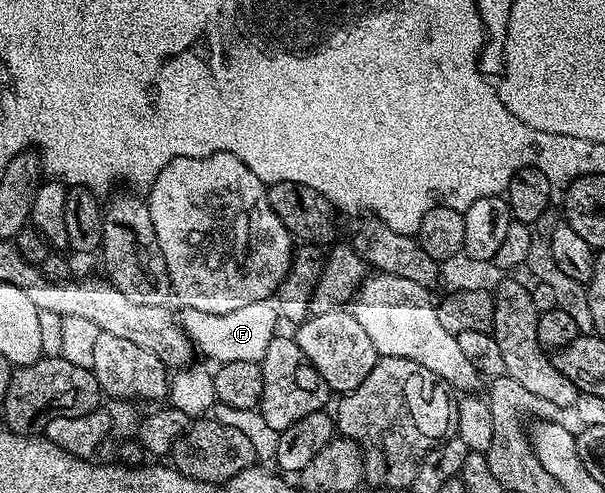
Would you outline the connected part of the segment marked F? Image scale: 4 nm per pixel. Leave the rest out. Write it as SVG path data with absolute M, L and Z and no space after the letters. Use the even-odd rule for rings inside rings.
M271 301L246 304L246 308L238 308L225 314L203 314L197 310L181 309L178 314L180 326L184 329L193 347L200 350L216 364L233 362L234 360L250 360L260 362L266 356L272 339L277 337L276 322L278 310Z

